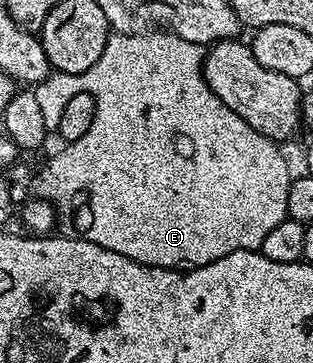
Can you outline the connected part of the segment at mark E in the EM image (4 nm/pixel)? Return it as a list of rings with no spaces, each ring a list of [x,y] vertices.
[[[152,29],[149,35],[139,34],[109,34],[106,49],[102,49],[102,57],[86,69],[81,75],[53,74],[50,83],[56,87],[68,87],[71,83],[76,91],[89,91],[96,102],[94,121],[78,141],[61,146],[61,151],[41,169],[36,175],[35,194],[51,203],[57,216],[72,227],[77,236],[94,245],[102,245],[102,249],[110,249],[110,253],[122,253],[122,257],[130,257],[142,265],[151,267],[179,268],[187,265],[189,268],[201,267],[210,261],[218,261],[218,257],[226,257],[226,253],[235,251],[259,251],[262,241],[266,241],[270,229],[288,218],[286,197],[292,184],[293,172],[288,172],[288,163],[280,152],[281,144],[275,139],[268,139],[260,131],[255,131],[243,114],[237,113],[227,103],[212,91],[211,85],[204,79],[203,66],[206,51],[201,44],[179,39],[168,29]]]

